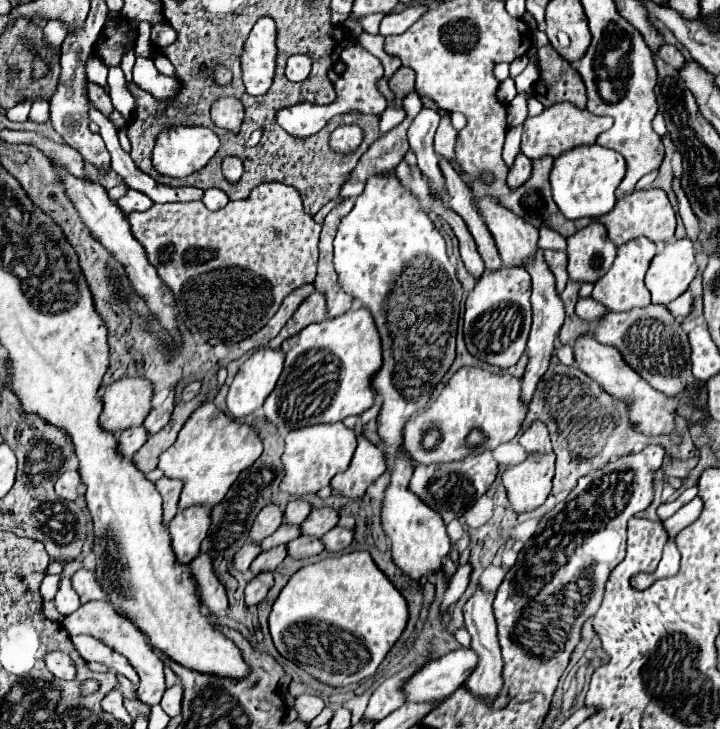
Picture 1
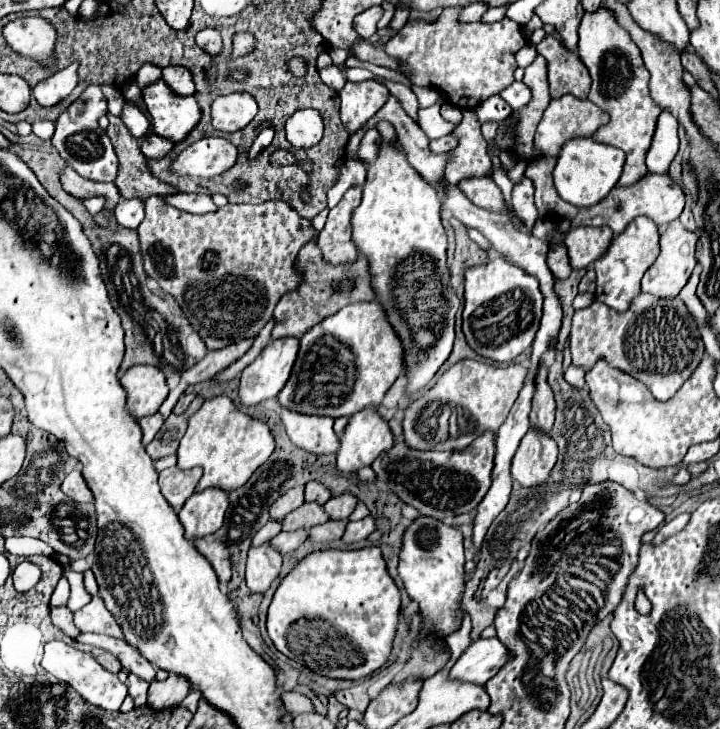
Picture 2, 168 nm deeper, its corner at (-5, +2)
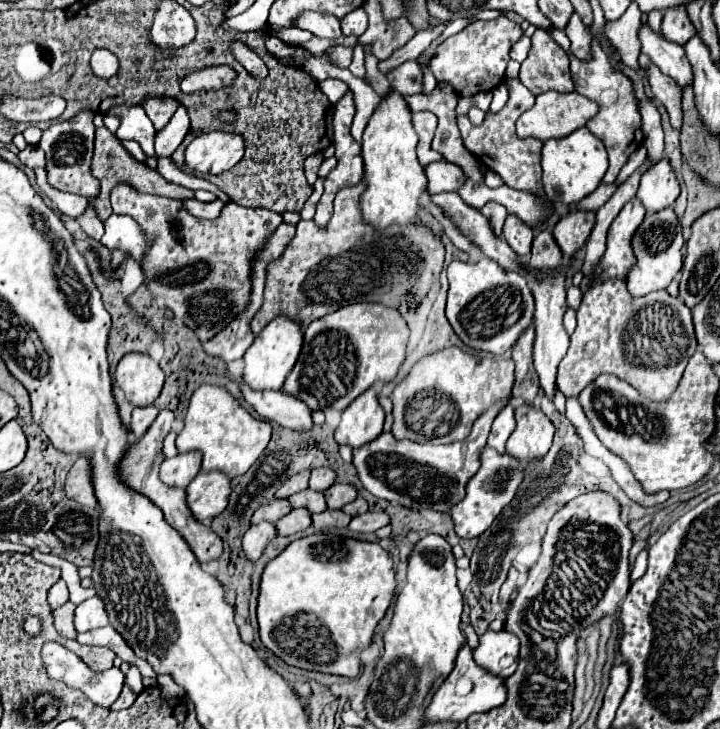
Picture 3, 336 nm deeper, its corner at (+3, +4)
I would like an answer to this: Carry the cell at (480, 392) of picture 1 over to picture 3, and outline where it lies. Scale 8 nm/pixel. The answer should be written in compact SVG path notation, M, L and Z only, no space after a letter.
M459 347L433 353L421 359L391 393L393 435L415 443L453 443L465 439L485 409L511 399L513 383L513 361L477 359Z

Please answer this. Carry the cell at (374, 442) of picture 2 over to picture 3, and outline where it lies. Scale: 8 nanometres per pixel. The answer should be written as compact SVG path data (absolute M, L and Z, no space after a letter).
M367 389L365 395L357 397L357 401L343 411L339 427L335 429L335 441L359 449L383 433L383 417L375 389Z

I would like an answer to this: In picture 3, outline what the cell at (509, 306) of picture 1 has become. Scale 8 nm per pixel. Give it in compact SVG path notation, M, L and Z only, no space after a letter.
M481 259L477 263L451 261L447 267L449 297L447 319L457 337L471 349L503 355L515 345L519 335L533 323L535 301L521 273L505 271L493 259Z

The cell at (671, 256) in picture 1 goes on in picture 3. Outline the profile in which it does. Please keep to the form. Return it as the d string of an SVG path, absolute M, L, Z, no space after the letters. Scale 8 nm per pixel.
M673 207L647 215L645 221L641 223L641 229L637 229L637 233L633 237L633 251L637 253L637 265L627 277L629 293L633 297L641 297L641 295L647 295L647 293L653 293L659 289L667 289L669 283L673 281L673 277L683 267L683 255L681 255L683 243L685 243L685 239L681 235L681 227L673 213Z

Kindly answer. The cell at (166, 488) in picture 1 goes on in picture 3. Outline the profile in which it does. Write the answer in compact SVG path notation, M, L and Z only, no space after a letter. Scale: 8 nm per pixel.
M183 453L173 459L165 459L159 467L159 479L169 487L185 489L201 469L201 453Z

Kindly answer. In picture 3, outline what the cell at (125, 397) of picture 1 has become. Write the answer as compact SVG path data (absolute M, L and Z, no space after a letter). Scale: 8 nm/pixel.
M145 353L125 355L115 371L115 383L133 407L153 405L163 387L161 367Z

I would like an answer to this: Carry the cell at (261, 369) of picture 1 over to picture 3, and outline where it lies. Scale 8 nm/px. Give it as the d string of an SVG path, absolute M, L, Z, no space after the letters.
M277 317L273 319L253 341L253 345L247 349L247 353L243 355L245 361L245 369L243 369L243 381L251 387L251 389L273 389L279 391L281 385L285 383L289 371L293 369L299 351L301 351L301 327L295 325L295 321L287 319L287 317Z

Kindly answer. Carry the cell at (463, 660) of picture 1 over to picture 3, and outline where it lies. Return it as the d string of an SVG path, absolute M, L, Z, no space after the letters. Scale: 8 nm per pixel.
M487 631L479 637L479 645L473 649L473 661L493 675L509 677L517 669L519 641L513 633Z

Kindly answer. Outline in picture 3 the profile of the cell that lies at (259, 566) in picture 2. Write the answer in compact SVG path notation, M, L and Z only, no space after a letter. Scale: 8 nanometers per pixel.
M261 521L259 525L251 525L249 531L243 535L243 553L245 553L245 557L251 563L255 563L263 555L267 543L275 535L277 535L275 533L275 525L267 523L267 521Z

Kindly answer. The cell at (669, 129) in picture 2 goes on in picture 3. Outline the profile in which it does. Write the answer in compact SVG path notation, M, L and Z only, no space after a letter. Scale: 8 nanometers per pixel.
M631 1L627 13L623 13L617 21L605 23L605 35L609 35L609 41L617 47L617 51L621 51L621 59L627 67L631 67L633 71L641 73L639 69L639 39L637 39L637 31L641 25L641 9L637 7L635 1Z

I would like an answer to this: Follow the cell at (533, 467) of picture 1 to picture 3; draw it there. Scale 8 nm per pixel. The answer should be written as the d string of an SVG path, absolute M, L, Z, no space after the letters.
M517 405L515 419L517 427L507 441L507 455L519 463L543 459L553 441L553 423L543 415L539 407L529 405Z

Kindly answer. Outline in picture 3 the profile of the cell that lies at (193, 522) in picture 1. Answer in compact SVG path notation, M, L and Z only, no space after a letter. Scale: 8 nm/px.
M197 473L197 477L189 483L187 491L187 507L193 517L203 523L207 519L217 517L229 501L231 485L225 473Z

